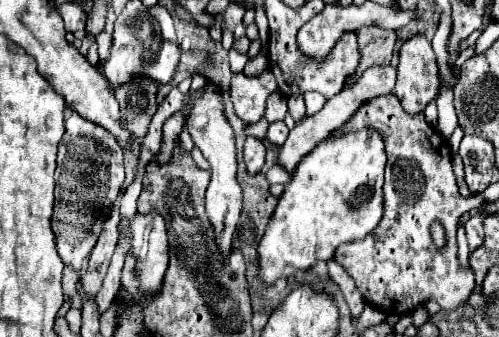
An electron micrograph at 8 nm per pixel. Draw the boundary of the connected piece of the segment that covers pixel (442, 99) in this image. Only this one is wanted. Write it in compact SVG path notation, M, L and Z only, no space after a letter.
M444 86L436 98L436 106L438 106L438 124L436 130L448 140L452 136L452 132L458 126L456 120L456 112L454 112L454 104L452 104L452 88Z

